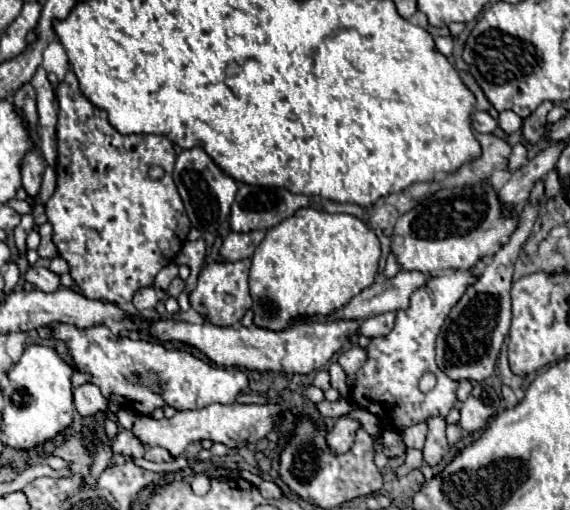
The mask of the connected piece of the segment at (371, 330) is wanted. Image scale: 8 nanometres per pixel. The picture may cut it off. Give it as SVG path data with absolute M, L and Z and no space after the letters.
M384 313L384 315L364 319L360 325L360 331L366 337L386 337L394 327L394 319L396 319L394 313Z

